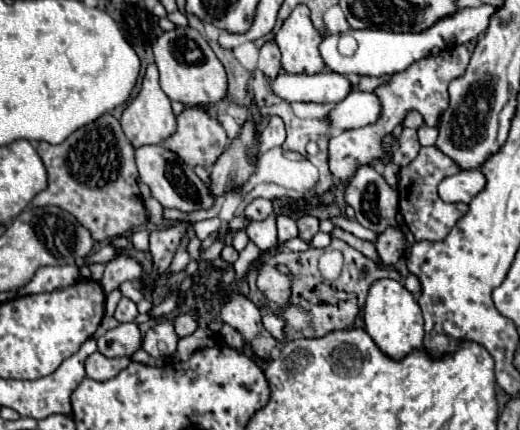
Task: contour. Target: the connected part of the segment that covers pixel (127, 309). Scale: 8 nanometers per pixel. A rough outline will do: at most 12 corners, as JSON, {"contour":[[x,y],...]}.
{"contour":[[123,297],[115,309],[119,323],[133,321],[139,311],[137,305]]}

